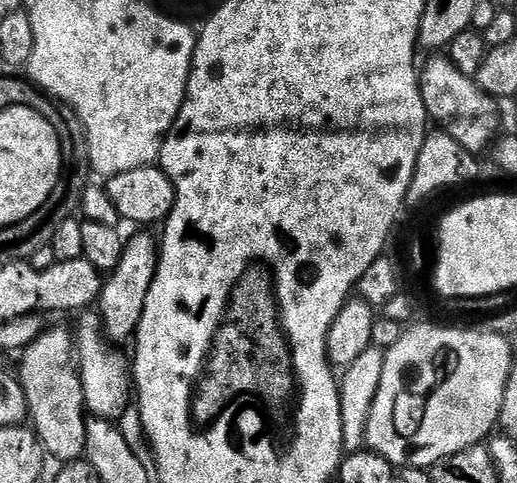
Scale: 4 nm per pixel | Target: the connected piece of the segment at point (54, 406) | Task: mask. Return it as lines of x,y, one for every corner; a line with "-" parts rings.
58,326
55,330
43,329
42,335
36,341
30,343
25,350
21,351
22,363
16,369
16,377
22,384
26,397
26,409
28,422
35,434
38,443
47,455
55,458
55,463
65,464
79,461
86,452
86,420
87,410
85,398
82,395
81,376
78,373
78,363
75,355
75,335

